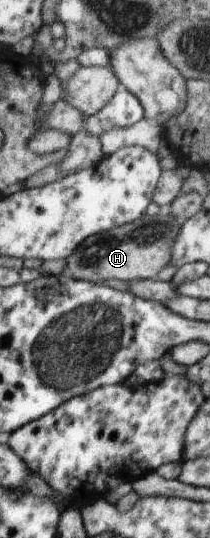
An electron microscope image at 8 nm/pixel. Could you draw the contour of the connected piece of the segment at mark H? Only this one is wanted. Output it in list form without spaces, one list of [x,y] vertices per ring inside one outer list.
[[[143,214],[139,219],[92,235],[67,258],[64,275],[88,282],[117,279],[117,281],[150,280],[172,260],[172,249],[180,232],[180,223],[173,214]]]

